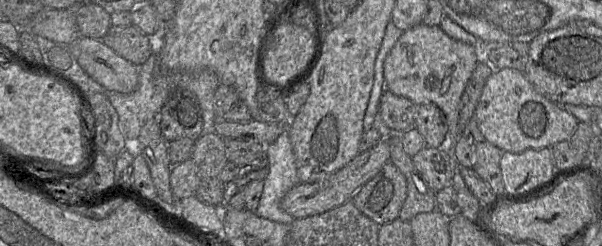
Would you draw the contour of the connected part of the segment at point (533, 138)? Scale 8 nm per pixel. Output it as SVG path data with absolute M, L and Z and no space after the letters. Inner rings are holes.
M510 68L494 70L489 76L474 115L485 140L511 153L552 147L569 139L579 123L571 113L537 92L524 72Z

